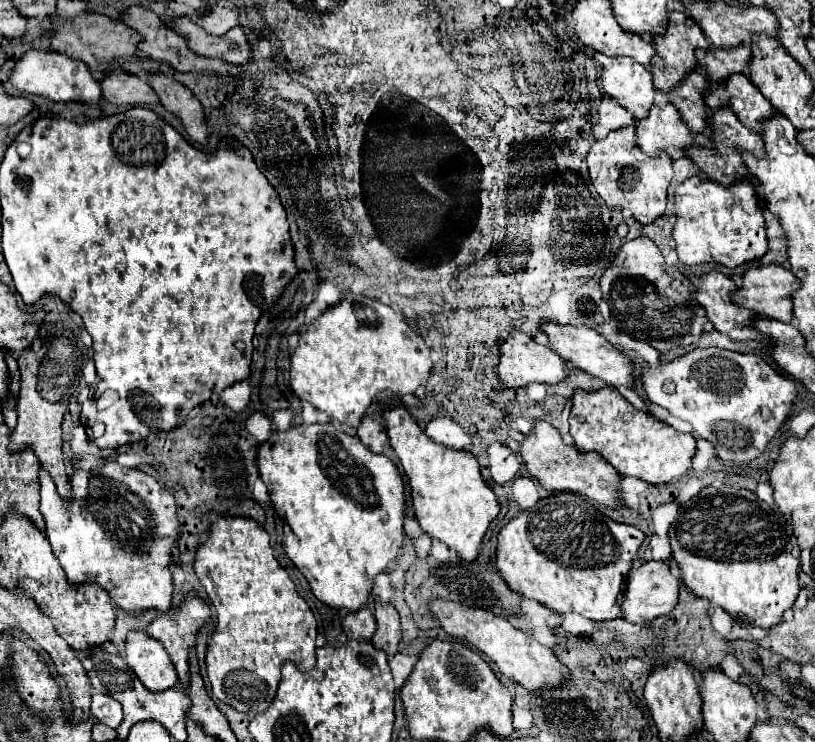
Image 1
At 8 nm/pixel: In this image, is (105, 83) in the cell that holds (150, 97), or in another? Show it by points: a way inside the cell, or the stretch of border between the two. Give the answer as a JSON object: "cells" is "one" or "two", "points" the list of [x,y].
{"cells":"one","points":[[128,97]]}

